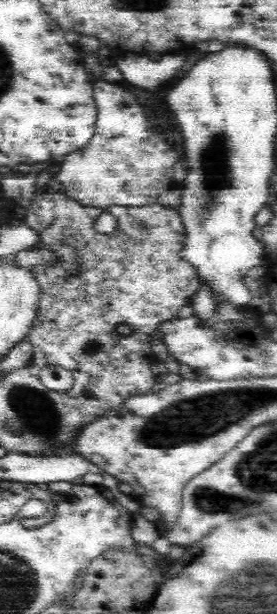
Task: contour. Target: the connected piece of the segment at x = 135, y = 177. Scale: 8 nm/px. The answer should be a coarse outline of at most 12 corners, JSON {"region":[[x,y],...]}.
{"region":[[94,82],[95,135],[47,189],[149,206],[178,155],[119,83]]}

